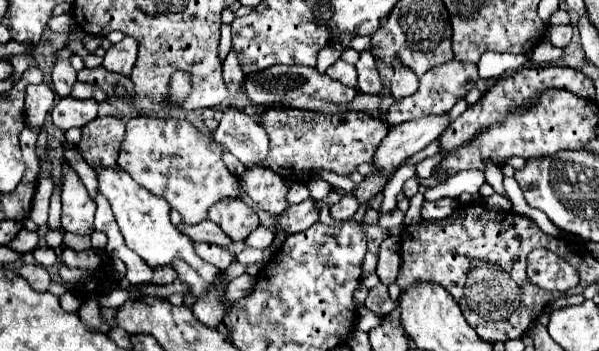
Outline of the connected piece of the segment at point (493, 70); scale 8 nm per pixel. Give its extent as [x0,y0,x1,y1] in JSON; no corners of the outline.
[478,51,528,79]

